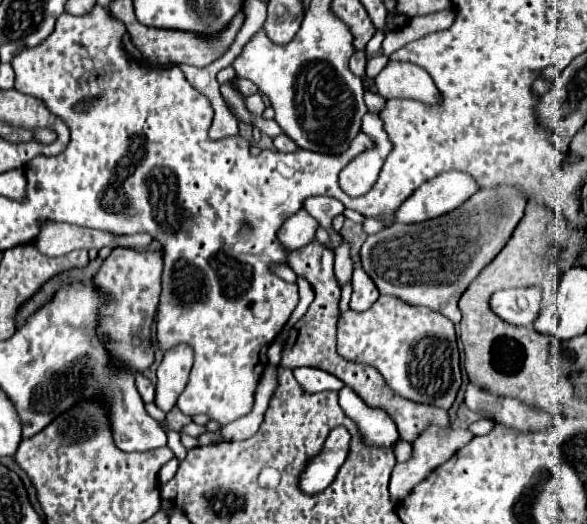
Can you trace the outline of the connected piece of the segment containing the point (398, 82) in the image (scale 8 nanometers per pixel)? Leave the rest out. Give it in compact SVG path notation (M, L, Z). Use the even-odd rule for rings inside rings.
M388 61L374 83L378 95L384 99L418 99L422 103L440 101L432 77L422 67L408 61Z

